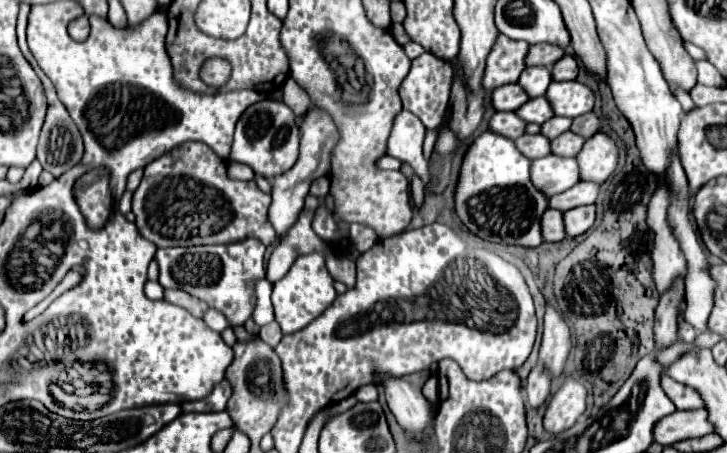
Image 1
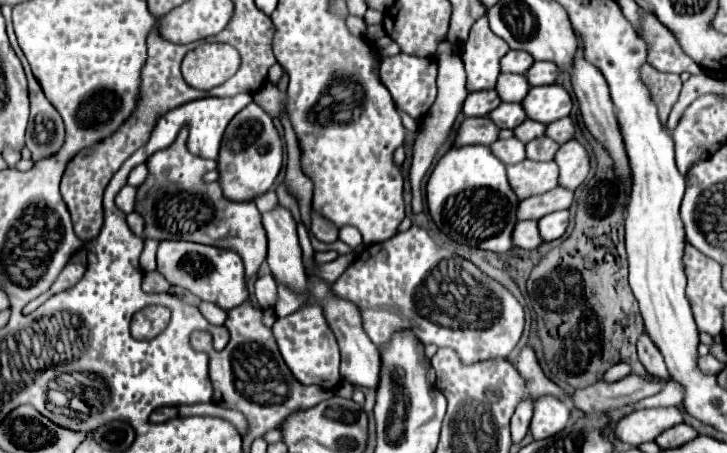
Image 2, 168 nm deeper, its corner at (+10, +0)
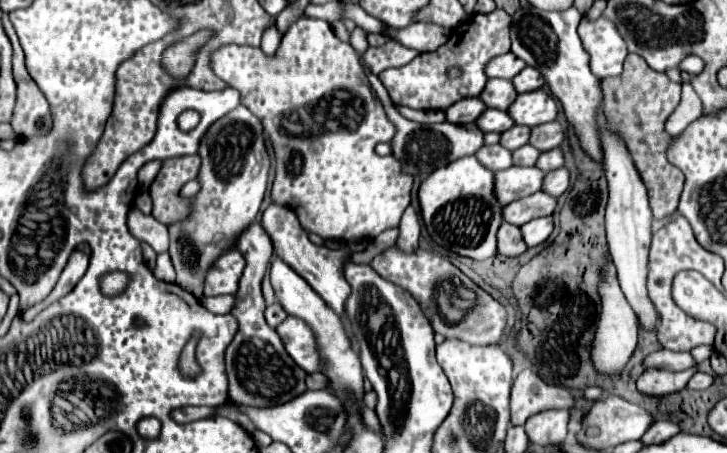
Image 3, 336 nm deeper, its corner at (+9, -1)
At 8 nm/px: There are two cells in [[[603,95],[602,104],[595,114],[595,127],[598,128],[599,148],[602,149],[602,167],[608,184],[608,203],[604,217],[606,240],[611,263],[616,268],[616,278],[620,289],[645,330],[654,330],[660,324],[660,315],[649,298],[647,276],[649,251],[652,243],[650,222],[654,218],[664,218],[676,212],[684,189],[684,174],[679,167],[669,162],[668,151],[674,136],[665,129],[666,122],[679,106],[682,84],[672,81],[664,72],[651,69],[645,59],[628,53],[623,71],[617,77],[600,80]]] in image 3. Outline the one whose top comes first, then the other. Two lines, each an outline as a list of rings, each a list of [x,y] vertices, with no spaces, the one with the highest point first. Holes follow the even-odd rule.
[[[628,53],[623,71],[617,77],[600,80],[603,95],[601,106],[612,127],[620,132],[629,154],[648,191],[649,206],[654,218],[676,212],[684,189],[684,174],[669,162],[668,151],[674,136],[665,129],[666,122],[679,106],[682,84],[672,81],[664,72],[651,69],[645,59]]]
[[[598,106],[595,114],[595,127],[598,128],[599,148],[602,149],[602,167],[608,184],[608,203],[604,217],[606,240],[611,263],[616,268],[616,278],[620,289],[645,330],[654,330],[660,324],[660,315],[649,298],[647,276],[649,251],[652,243],[650,222],[654,219],[649,206],[648,191],[635,163],[629,154],[628,146],[620,132],[612,127],[608,114]]]

